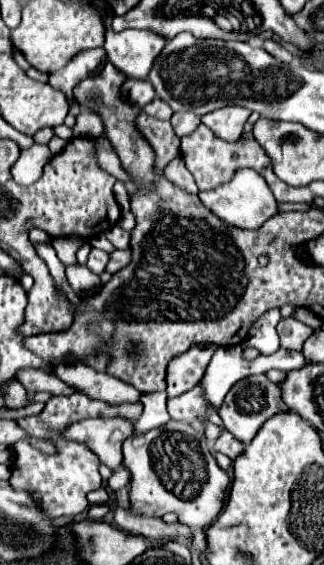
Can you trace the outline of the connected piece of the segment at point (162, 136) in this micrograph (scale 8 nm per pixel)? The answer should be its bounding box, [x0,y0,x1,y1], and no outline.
[135,110,179,176]

